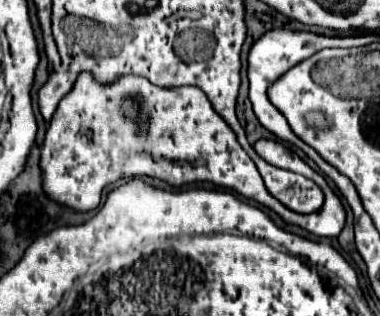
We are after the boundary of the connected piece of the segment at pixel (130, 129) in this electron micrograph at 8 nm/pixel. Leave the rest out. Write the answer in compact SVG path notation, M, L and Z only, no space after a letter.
M86 71L78 75L74 87L58 103L50 129L46 131L40 155L42 191L46 191L50 201L86 213L96 209L102 201L102 191L120 179L152 177L172 187L212 183L234 189L242 197L266 205L288 225L296 225L316 237L338 237L346 223L346 213L326 179L278 141L256 141L256 153L266 163L300 173L320 185L326 195L322 209L310 215L298 215L270 197L254 161L238 147L234 131L212 109L212 103L198 87L154 87L154 83L150 85L148 79L138 75L126 75L118 79L118 83L104 85L96 83L94 75Z

